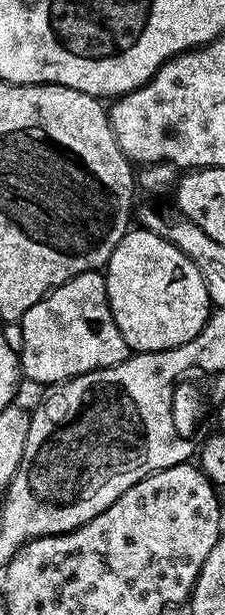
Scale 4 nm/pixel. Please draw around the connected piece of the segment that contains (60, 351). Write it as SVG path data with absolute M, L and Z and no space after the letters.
M98 270L51 288L43 300L22 316L20 327L20 372L34 384L63 384L80 374L116 366L128 355L124 334L120 334L112 318L105 275Z

